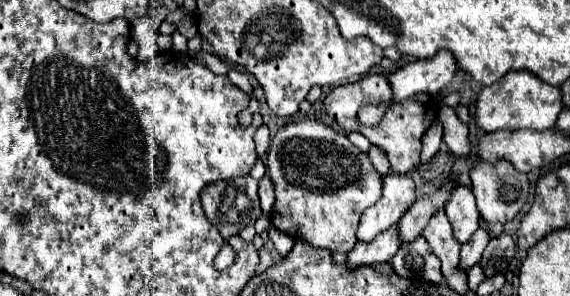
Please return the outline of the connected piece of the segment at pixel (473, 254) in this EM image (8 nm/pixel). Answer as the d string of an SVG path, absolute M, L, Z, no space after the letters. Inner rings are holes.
M476 230L470 238L470 242L462 244L462 252L460 252L460 266L464 270L468 270L470 266L474 266L478 260L480 260L480 254L484 252L484 246L486 242L490 240L488 232L486 230Z

